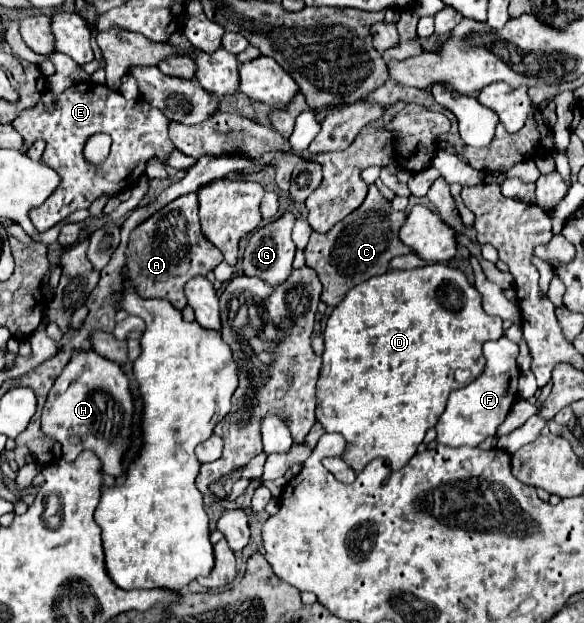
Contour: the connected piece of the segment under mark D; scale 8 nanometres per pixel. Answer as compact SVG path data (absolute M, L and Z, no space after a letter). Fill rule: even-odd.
M428 264L428 266L420 266L414 270L388 270L386 274L374 276L368 282L362 282L358 286L354 286L346 298L332 310L328 322L326 322L326 330L324 330L324 354L322 354L322 370L320 370L320 378L316 384L316 420L324 426L326 432L340 432L348 442L348 450L344 454L344 462L352 468L352 470L362 470L362 466L366 466L366 462L382 456L390 462L390 466L394 470L398 470L400 466L404 466L408 462L408 458L416 452L418 444L424 440L424 434L428 428L432 428L436 424L436 420L440 418L440 414L444 412L448 394L456 388L462 388L469 384L480 372L484 366L484 358L482 358L482 342L486 340L496 340L498 336L504 334L502 328L502 318L498 316L488 316L482 308L482 294L476 290L476 286L472 286L466 278L466 274L458 268L450 268L446 264ZM454 290L456 292L456 302L450 304L448 302L448 292Z

